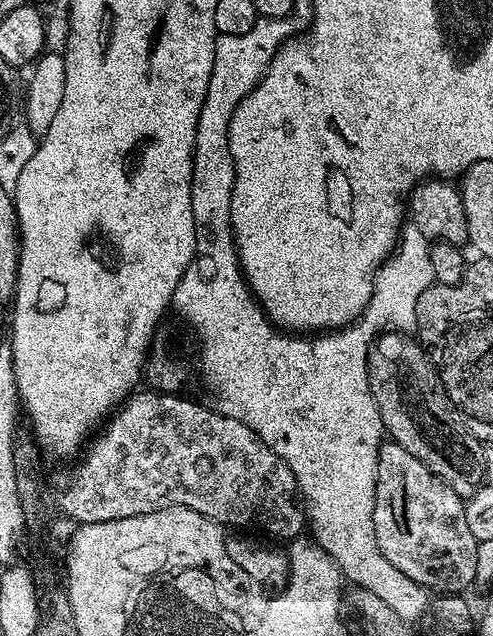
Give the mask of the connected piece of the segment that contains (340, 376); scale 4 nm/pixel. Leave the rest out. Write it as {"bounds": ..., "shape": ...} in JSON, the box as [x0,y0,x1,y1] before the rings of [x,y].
{"bounds":[172,17,435,619],"shape":[[[262,17],[255,21],[254,26],[248,31],[244,31],[244,35],[221,35],[214,42],[212,79],[208,79],[208,95],[204,95],[204,103],[199,106],[200,113],[198,122],[196,123],[196,143],[194,144],[192,215],[194,216],[194,222],[196,223],[196,249],[194,251],[192,263],[188,263],[188,271],[184,271],[184,275],[180,279],[180,283],[174,292],[172,309],[173,312],[178,312],[179,315],[194,328],[194,333],[198,336],[198,357],[196,353],[196,365],[197,368],[198,365],[202,368],[202,381],[206,384],[207,391],[214,396],[215,402],[213,401],[213,404],[216,406],[218,412],[226,417],[236,419],[240,423],[244,423],[244,427],[248,427],[252,430],[252,432],[257,435],[273,453],[280,455],[280,459],[284,459],[284,463],[288,463],[288,467],[292,471],[292,475],[298,484],[300,500],[306,511],[308,533],[312,540],[314,540],[324,551],[328,551],[328,555],[332,555],[332,559],[342,569],[343,578],[345,578],[347,582],[353,583],[357,588],[372,591],[372,595],[377,595],[379,599],[384,599],[384,603],[388,603],[388,607],[392,607],[392,611],[396,611],[396,615],[400,615],[407,619],[418,619],[426,612],[428,590],[420,583],[408,579],[408,575],[404,575],[404,571],[396,571],[396,567],[392,567],[392,563],[388,563],[388,559],[384,559],[384,555],[376,543],[376,531],[374,530],[376,463],[378,462],[378,449],[382,446],[384,440],[384,430],[382,428],[382,420],[380,419],[380,411],[376,407],[376,399],[370,390],[366,360],[368,359],[368,351],[370,350],[372,342],[382,332],[397,331],[401,333],[410,333],[417,328],[416,303],[418,302],[419,295],[421,295],[428,286],[435,284],[435,279],[432,275],[432,255],[430,254],[431,242],[420,231],[420,227],[416,227],[412,223],[403,224],[400,229],[400,240],[397,242],[396,248],[391,252],[390,256],[382,262],[378,272],[374,275],[374,290],[370,296],[370,301],[366,305],[366,310],[363,311],[361,317],[359,317],[357,321],[352,321],[350,324],[342,326],[342,328],[337,331],[326,331],[321,335],[291,335],[289,332],[279,329],[278,326],[266,316],[265,311],[262,310],[261,305],[259,305],[258,301],[254,298],[254,294],[251,293],[249,285],[246,284],[246,278],[242,275],[242,266],[238,264],[238,246],[234,244],[234,229],[230,225],[230,188],[234,186],[234,160],[230,154],[228,131],[230,130],[232,111],[236,111],[238,104],[258,86],[258,80],[265,75],[266,68],[269,67],[270,61],[276,55],[279,45],[295,32],[292,22],[293,20],[283,19],[281,17]]]}

